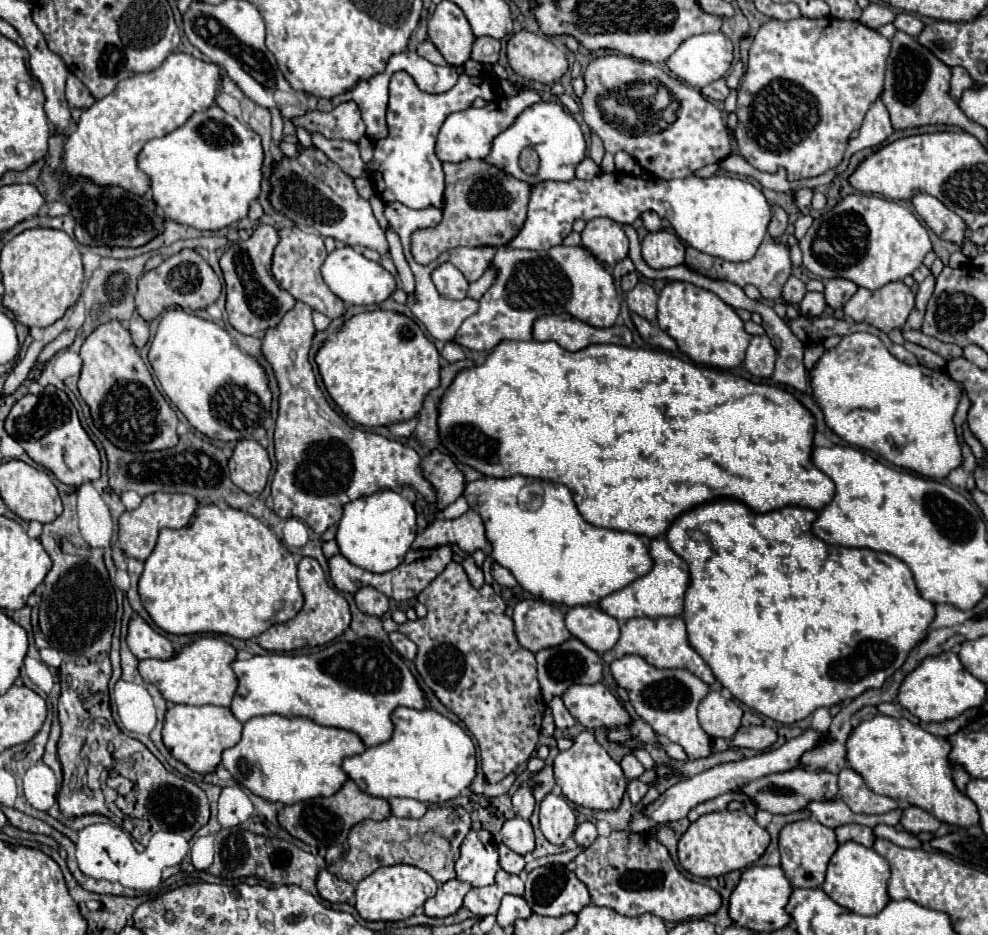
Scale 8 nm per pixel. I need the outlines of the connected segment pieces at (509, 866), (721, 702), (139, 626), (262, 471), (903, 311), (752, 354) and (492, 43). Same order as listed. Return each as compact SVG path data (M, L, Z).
M498 843L498 853L500 853L500 867L502 867L504 871L514 873L514 875L522 873L522 869L524 869L524 857L522 857L522 855L514 853L514 851L508 849L504 843Z
M710 691L698 705L698 721L710 737L730 739L742 725L742 709L718 691Z
M132 615L130 623L128 623L128 635L126 635L126 643L130 647L130 651L138 657L138 659L170 659L174 657L174 647L172 643L156 633L140 615Z
M240 439L228 459L230 479L246 493L260 493L272 469L266 449L254 439Z
M902 281L888 283L880 289L858 289L844 305L846 317L858 323L870 323L884 333L898 329L906 323L914 309L914 293Z
M766 335L762 337L752 337L748 349L746 349L746 359L744 359L744 369L754 375L768 379L774 371L774 361L776 361L776 351Z
M476 37L472 45L472 59L478 63L496 63L500 53L500 41L492 37Z

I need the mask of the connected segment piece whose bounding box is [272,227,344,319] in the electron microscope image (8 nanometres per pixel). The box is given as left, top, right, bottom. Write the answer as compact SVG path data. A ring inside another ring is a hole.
M300 227L278 229L278 245L274 247L274 255L272 255L272 275L280 283L280 287L286 289L294 299L304 301L314 311L320 311L320 313L328 315L330 319L334 319L334 317L340 317L344 313L344 305L328 289L328 285L322 279L320 267L322 267L326 255L328 255L328 251L326 251L320 235L302 231Z

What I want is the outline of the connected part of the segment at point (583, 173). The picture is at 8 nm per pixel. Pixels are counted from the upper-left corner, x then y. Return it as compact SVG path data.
M586 157L586 159L576 167L575 176L578 179L590 180L598 174L600 174L600 167L598 167L590 157Z

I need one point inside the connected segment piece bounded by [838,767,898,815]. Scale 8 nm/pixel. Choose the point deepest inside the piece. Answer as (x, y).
(851, 788)

